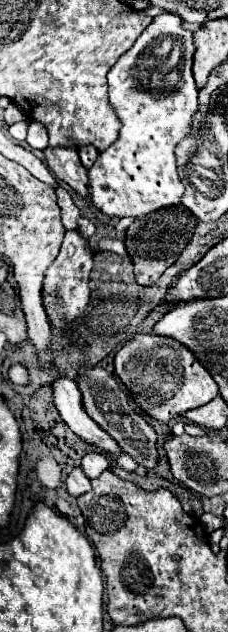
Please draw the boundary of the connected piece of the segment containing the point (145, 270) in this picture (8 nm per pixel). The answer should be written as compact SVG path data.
M181 203L179 205L171 205L159 211L153 211L145 217L135 219L125 235L125 247L127 253L133 261L133 271L135 271L135 281L143 287L147 285L155 285L157 279L163 275L163 271L175 263L175 259L179 257L179 253L185 249L185 245L189 243L193 229L197 225L197 219L191 215L189 209L185 209Z

